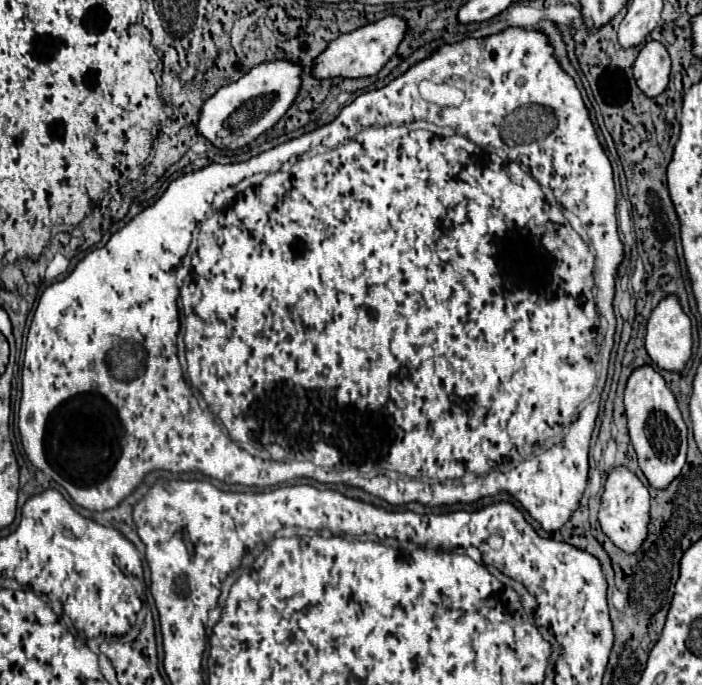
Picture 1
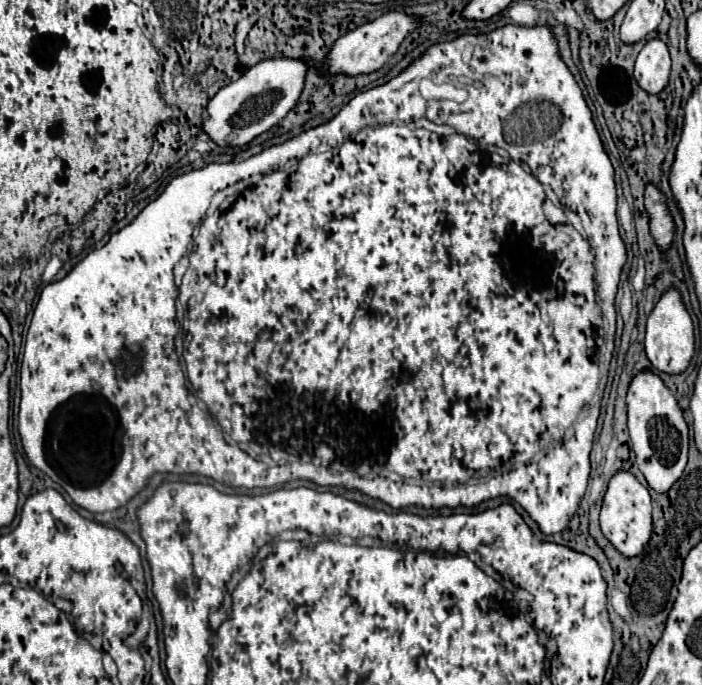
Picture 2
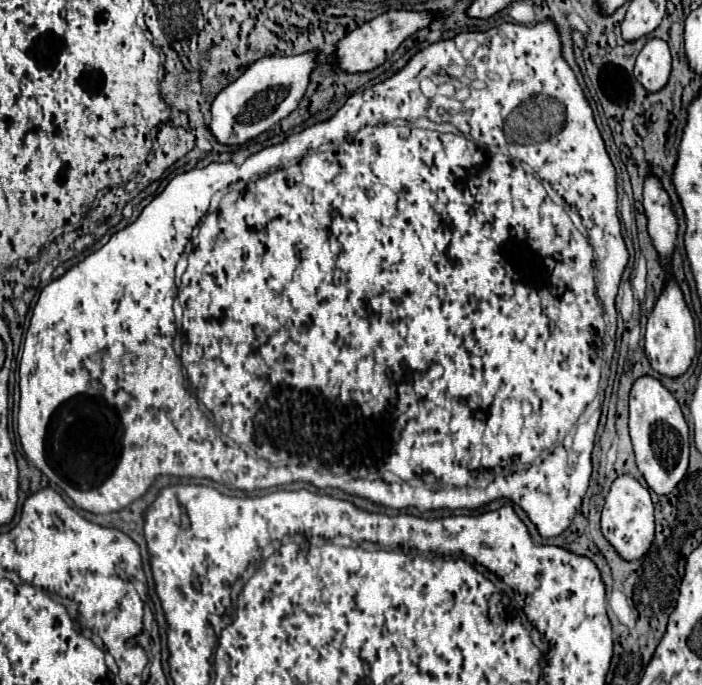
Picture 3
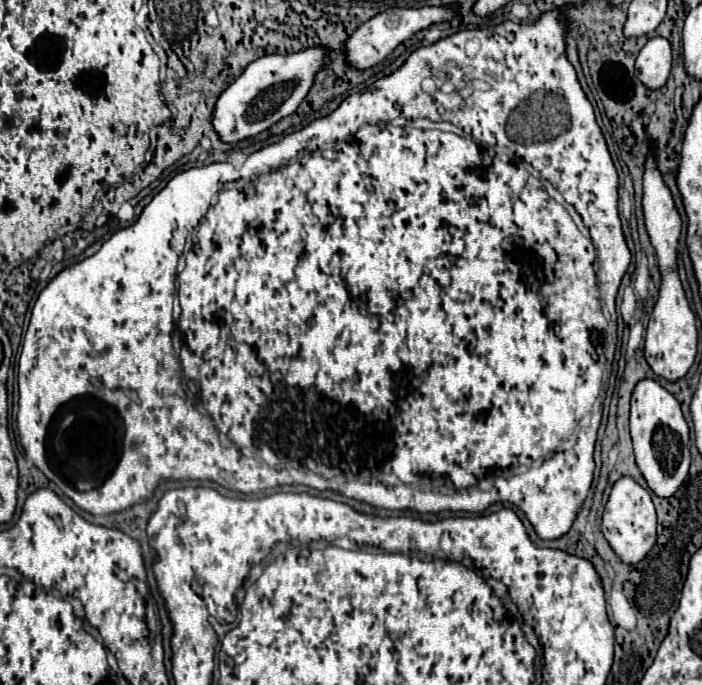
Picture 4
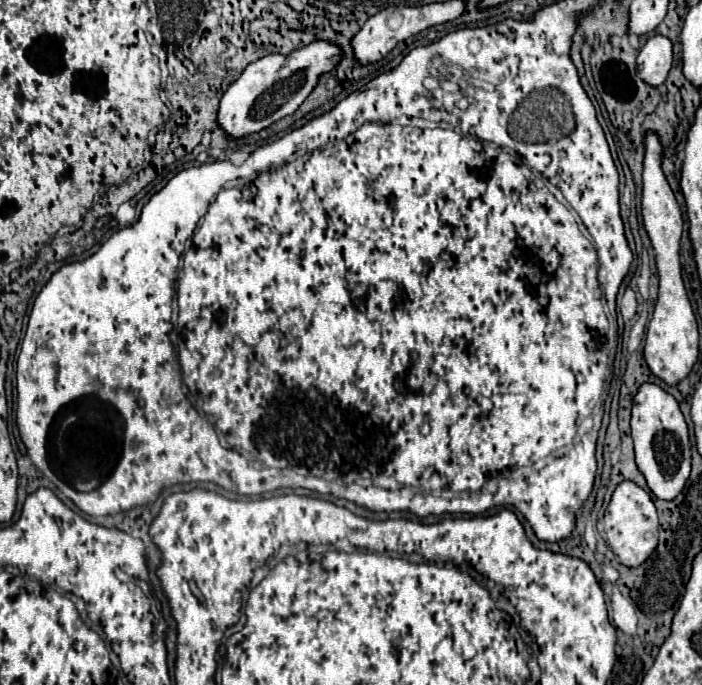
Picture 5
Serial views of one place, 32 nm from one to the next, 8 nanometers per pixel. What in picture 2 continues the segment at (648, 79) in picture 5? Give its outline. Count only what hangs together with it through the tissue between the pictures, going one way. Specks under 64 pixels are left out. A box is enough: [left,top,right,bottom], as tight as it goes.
[634,40,670,94]

